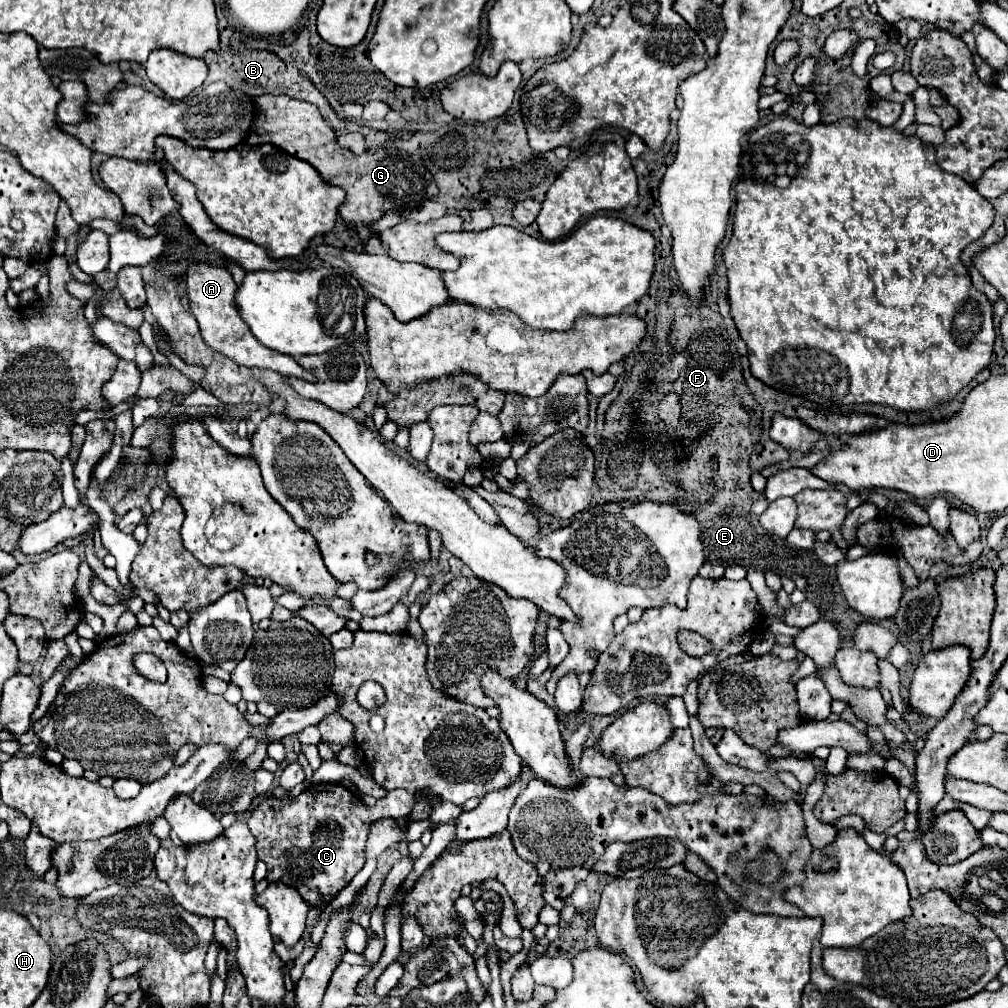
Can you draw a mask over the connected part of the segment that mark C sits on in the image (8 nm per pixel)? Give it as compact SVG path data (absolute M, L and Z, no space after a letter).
M310 784L300 796L294 798L264 798L250 812L248 828L256 838L256 852L268 866L268 880L282 880L286 884L296 884L302 898L316 906L320 900L334 900L336 894L362 870L364 866L364 844L368 838L368 828L380 818L399 819L410 815L416 803L415 796L404 789L389 791L386 797L377 800L374 806L366 807L364 802L352 794L344 784Z

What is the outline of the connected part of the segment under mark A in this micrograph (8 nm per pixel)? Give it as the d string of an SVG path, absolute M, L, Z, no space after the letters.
M192 264L186 274L186 286L188 286L188 300L190 300L192 314L196 316L202 338L210 348L222 352L224 356L232 358L236 364L246 366L246 368L258 366L258 368L276 370L284 376L306 378L306 370L292 356L278 354L276 350L262 346L254 338L254 334L250 332L250 328L246 326L246 322L242 320L242 316L238 312L238 306L234 302L238 284L234 282L232 274L226 268L216 268L216 266L208 266L208 264Z

